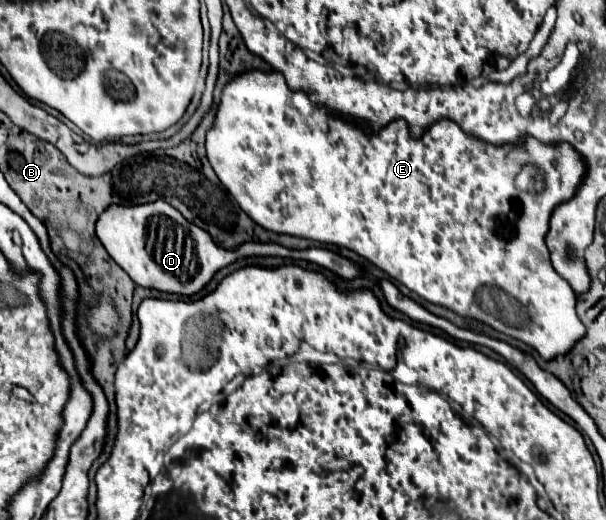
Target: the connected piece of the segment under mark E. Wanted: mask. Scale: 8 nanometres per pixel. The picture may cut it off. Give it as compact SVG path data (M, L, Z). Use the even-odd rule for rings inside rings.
M249 70L249 72L241 72L233 76L231 82L223 86L223 94L217 106L213 128L207 130L205 148L207 148L207 158L217 178L223 182L229 194L233 194L241 210L261 228L269 232L277 232L277 234L289 234L289 236L315 240L319 244L333 244L333 246L343 246L347 250L353 250L355 254L363 256L367 262L383 270L391 280L397 280L399 284L407 286L413 294L421 296L423 300L445 306L459 316L475 318L491 326L497 332L503 332L515 340L521 340L529 344L531 348L535 348L543 360L567 354L569 348L573 348L581 338L585 338L585 326L575 312L577 296L573 288L553 270L551 260L549 260L549 250L543 240L547 234L553 208L571 200L577 188L581 186L583 178L587 176L587 166L585 166L583 156L567 142L543 144L535 140L533 136L525 136L521 142L513 146L493 146L493 144L481 142L479 138L473 138L471 134L465 134L461 126L457 126L457 122L449 122L449 120L435 122L433 126L429 126L429 130L425 130L425 134L421 134L421 138L413 138L409 134L409 126L405 126L405 122L401 120L389 122L389 126L385 126L385 130L377 130L377 134L365 134L365 130L361 130L361 126L357 126L355 122L335 116L325 106L311 102L305 90L291 90L285 84L285 78L281 72ZM523 166L535 166L543 172L543 188L539 192L533 192L533 190L523 192L515 186L515 176L523 170Z

